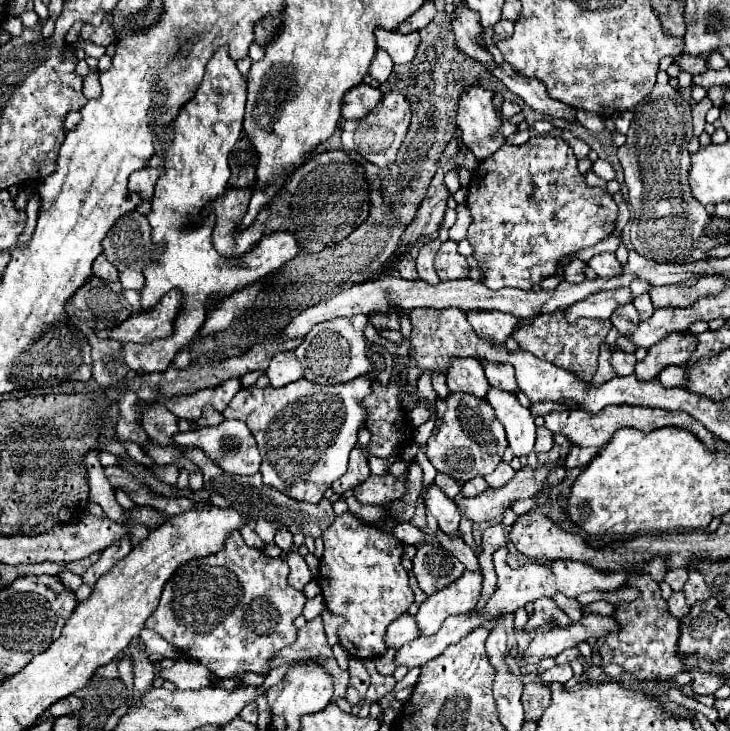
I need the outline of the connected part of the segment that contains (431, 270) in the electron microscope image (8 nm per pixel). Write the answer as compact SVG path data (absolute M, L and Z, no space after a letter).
M429 240L427 244L421 246L419 254L417 254L417 272L419 272L419 278L429 282L429 284L437 284L439 282L439 276L435 272L435 266L433 266L433 260L435 260L435 254L441 246L441 240Z

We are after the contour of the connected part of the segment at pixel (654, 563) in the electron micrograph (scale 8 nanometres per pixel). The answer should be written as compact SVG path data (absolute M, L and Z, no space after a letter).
M653 558L651 562L647 562L645 566L645 572L651 574L655 578L655 582L661 582L663 580L663 574L665 574L665 560L663 558Z

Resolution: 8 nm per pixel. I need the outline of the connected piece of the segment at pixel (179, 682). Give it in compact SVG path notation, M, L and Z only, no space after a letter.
M181 658L173 668L159 668L157 672L163 680L171 680L179 690L197 690L215 684L215 676L203 664L191 658Z

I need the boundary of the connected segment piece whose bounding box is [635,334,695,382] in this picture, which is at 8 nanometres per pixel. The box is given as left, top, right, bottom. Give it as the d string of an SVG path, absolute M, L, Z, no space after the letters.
M669 334L663 342L649 348L645 360L635 364L635 376L645 382L657 378L659 370L667 366L683 366L683 362L691 356L691 346L695 346L695 336Z

